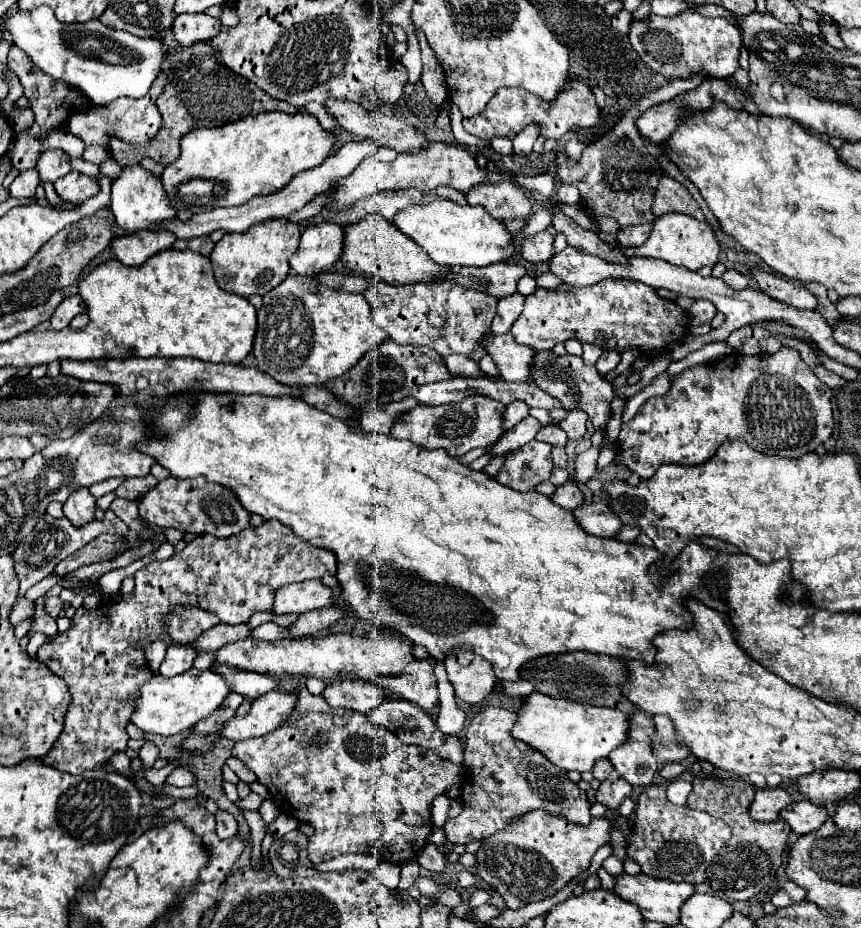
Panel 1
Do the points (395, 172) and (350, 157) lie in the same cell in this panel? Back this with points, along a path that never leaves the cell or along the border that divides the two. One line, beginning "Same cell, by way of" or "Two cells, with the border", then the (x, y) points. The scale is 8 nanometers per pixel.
Two cells, with the border (334, 188), (334, 185), (339, 183), (339, 180), (347, 178), (353, 170), (359, 167), (359, 164), (362, 164), (372, 155), (376, 155)

